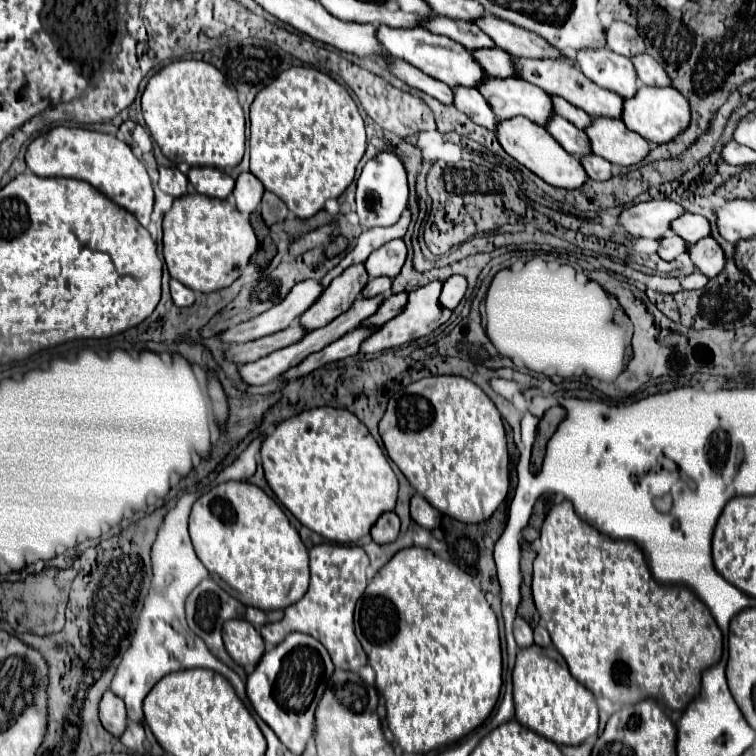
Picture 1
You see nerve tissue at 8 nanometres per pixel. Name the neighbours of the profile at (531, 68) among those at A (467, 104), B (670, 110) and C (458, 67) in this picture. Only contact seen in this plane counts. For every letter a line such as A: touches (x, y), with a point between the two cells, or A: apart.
A: apart
B: touches (621, 108)
C: apart

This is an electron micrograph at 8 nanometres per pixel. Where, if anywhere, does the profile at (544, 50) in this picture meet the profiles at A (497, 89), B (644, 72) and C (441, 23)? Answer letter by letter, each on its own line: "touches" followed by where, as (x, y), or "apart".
A: apart
B: apart
C: touches (485, 33)

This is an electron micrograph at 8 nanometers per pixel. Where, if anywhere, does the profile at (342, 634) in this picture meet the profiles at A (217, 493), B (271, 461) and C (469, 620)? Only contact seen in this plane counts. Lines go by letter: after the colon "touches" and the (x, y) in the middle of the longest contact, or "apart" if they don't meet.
A: touches (309, 583)
B: touches (343, 543)
C: touches (353, 622)

